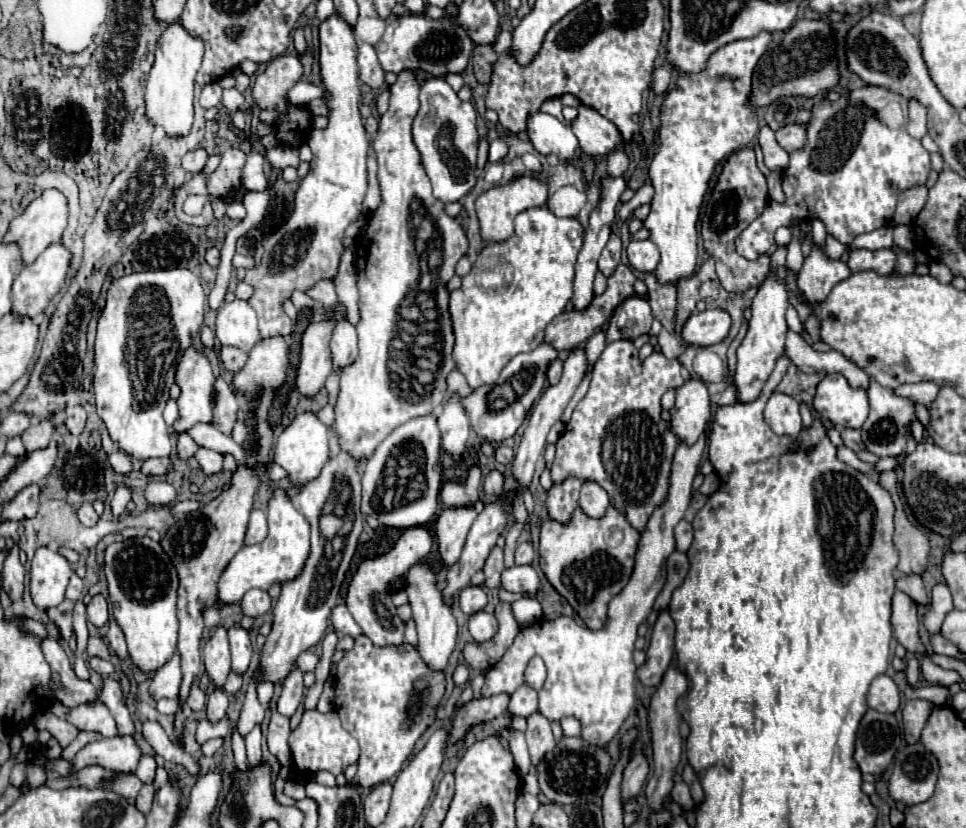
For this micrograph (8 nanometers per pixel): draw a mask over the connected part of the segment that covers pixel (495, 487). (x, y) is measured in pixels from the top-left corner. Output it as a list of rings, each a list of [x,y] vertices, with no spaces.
[[[498,470],[490,472],[484,478],[484,492],[490,494],[490,496],[502,496],[502,492],[504,492],[504,476]]]

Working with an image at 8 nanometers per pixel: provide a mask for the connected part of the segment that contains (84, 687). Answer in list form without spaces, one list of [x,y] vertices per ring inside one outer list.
[[[54,638],[42,640],[42,652],[46,656],[46,662],[52,668],[50,678],[50,690],[54,698],[58,698],[62,704],[74,708],[80,704],[86,704],[97,696],[97,689],[90,682],[78,680],[72,672],[70,658],[66,656],[62,644]]]

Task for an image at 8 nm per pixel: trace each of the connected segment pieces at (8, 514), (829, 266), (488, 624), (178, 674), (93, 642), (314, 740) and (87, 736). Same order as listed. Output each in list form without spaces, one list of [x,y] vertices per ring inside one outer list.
[[[36,484],[20,490],[10,502],[4,504],[2,518],[4,520],[24,520],[24,518],[36,516],[38,492],[40,492],[40,486],[36,486]]]
[[[812,244],[812,252],[804,258],[804,264],[798,272],[798,290],[802,292],[802,300],[810,304],[822,302],[830,294],[832,286],[850,274],[852,272],[846,262],[828,258],[824,246]]]
[[[480,610],[476,614],[470,616],[470,622],[468,622],[468,630],[472,634],[472,638],[480,644],[480,642],[486,642],[490,640],[496,630],[498,630],[498,620],[492,612],[486,612],[486,610]]]
[[[176,652],[160,670],[156,670],[150,682],[150,694],[154,700],[176,698],[180,682],[182,682],[182,670],[180,670],[180,656]]]
[[[88,638],[88,648],[86,652],[90,656],[98,656],[102,660],[112,660],[112,652],[108,648],[108,644],[102,638]]]
[[[316,708],[306,710],[302,714],[300,724],[290,732],[288,746],[290,746],[290,752],[292,752],[292,764],[294,764],[294,774],[296,774],[290,780],[294,780],[294,782],[306,782],[306,778],[312,778],[320,770],[328,770],[334,776],[338,776],[350,764],[354,764],[360,756],[358,740],[342,728],[340,718],[334,710],[326,712],[326,714],[318,712]]]
[[[80,731],[77,738],[63,749],[60,758],[71,760],[88,742],[94,742],[98,738],[100,738],[100,734],[96,734],[96,732]]]

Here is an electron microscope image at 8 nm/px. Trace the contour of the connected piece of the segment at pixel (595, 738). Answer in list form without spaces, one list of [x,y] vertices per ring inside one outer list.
[[[710,424],[706,432],[698,438],[696,444],[688,446],[680,442],[672,462],[670,488],[666,500],[652,512],[646,528],[640,536],[636,550],[636,566],[626,588],[612,598],[614,616],[608,616],[608,622],[602,630],[592,631],[578,624],[573,618],[560,616],[556,620],[542,620],[534,626],[522,628],[514,638],[512,646],[506,650],[502,660],[486,672],[486,682],[482,686],[482,696],[512,694],[522,684],[522,674],[532,656],[546,656],[548,678],[552,678],[552,714],[550,720],[562,720],[564,716],[576,716],[582,722],[582,738],[586,744],[606,746],[622,722],[628,718],[634,706],[636,692],[636,666],[633,654],[635,651],[636,630],[652,612],[656,596],[666,584],[666,560],[676,550],[674,526],[684,518],[690,504],[692,480],[698,472],[698,464],[710,436]]]

